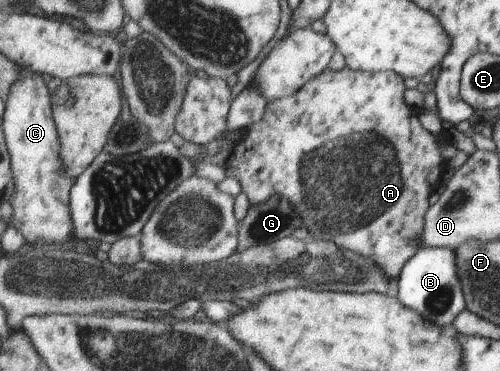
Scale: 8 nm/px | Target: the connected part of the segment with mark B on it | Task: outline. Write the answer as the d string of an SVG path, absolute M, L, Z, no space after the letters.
M451 247L419 249L403 266L393 293L401 304L417 311L426 321L437 323L441 328L450 328L452 318L465 305L459 277L456 275L454 250Z

